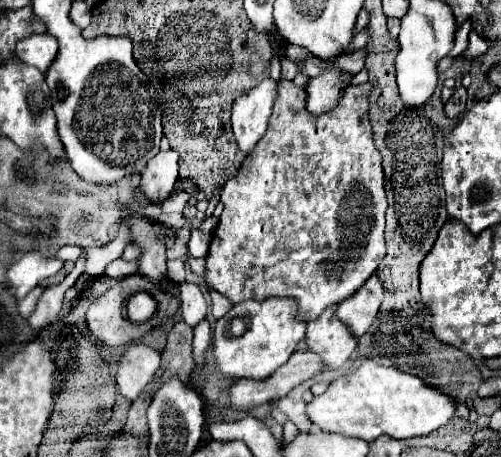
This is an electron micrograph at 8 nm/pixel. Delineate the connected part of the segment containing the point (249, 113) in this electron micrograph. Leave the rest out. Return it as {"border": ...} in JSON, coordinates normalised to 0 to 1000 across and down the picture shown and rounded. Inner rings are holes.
{"border":[[[529,171],[497,206],[477,210],[469,219],[461,271],[465,271],[469,311],[481,333],[497,337],[509,324],[509,315],[521,306],[533,280],[533,258],[541,254],[549,201],[553,184],[541,171]]]}

